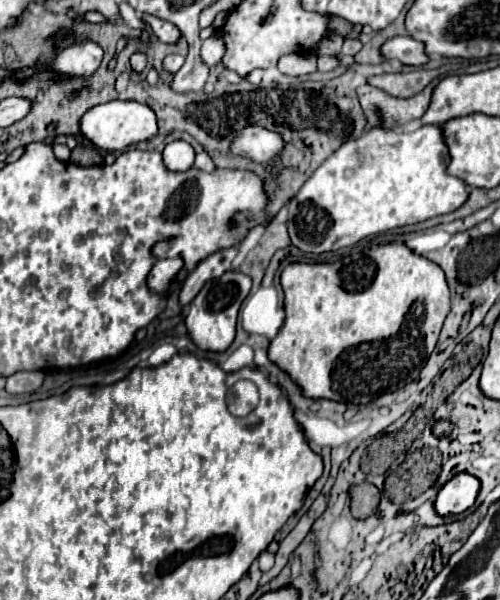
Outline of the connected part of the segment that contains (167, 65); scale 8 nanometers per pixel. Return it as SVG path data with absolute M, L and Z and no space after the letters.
M172 54L164 59L163 69L170 74L175 74L182 67L184 62L185 57L177 54Z

